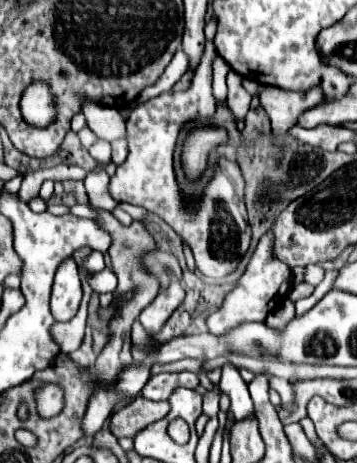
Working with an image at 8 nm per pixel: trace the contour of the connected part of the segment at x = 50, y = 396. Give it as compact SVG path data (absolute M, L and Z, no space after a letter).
M43 384L35 390L37 414L41 418L53 418L63 410L63 388L59 384Z

